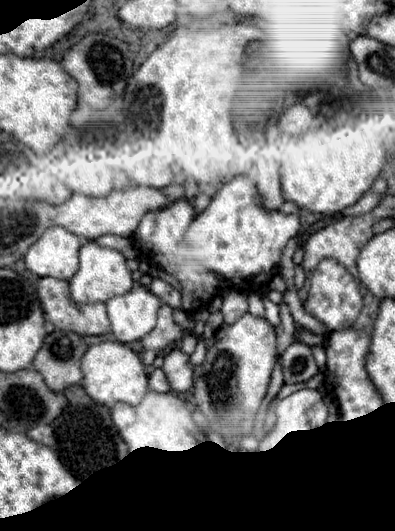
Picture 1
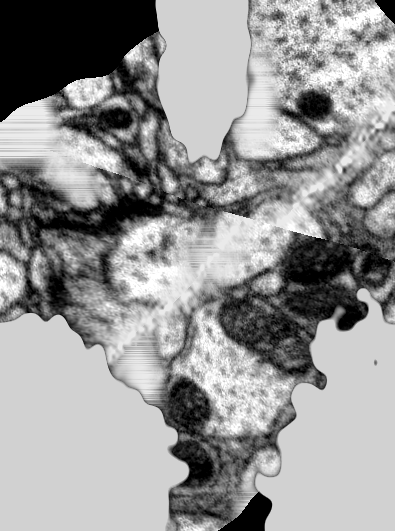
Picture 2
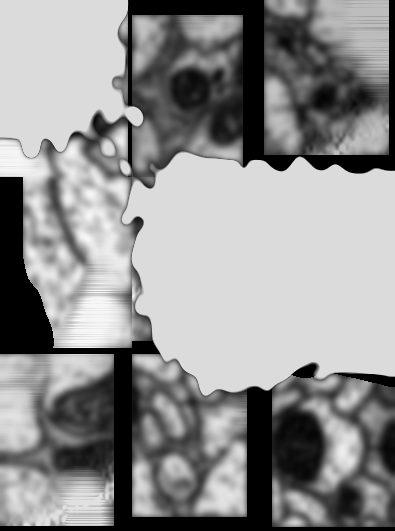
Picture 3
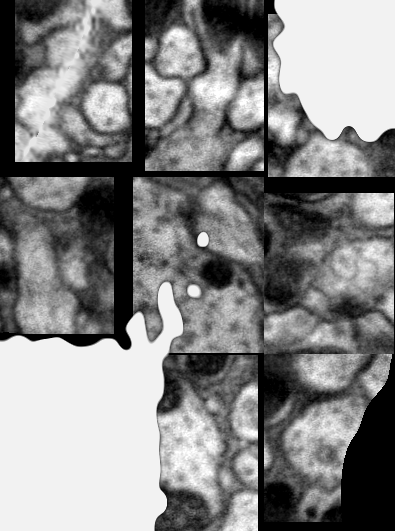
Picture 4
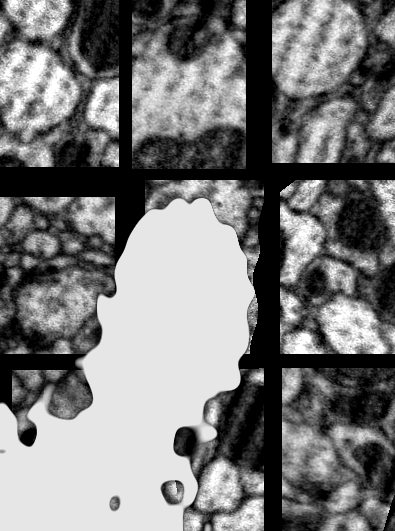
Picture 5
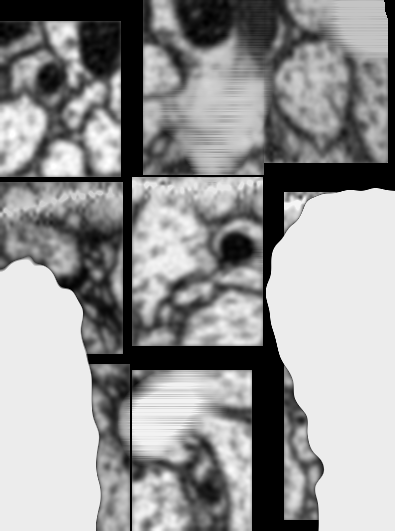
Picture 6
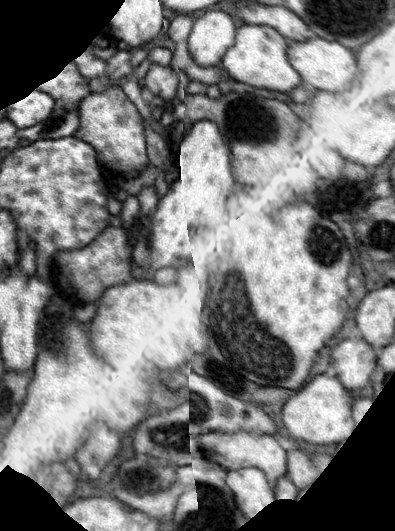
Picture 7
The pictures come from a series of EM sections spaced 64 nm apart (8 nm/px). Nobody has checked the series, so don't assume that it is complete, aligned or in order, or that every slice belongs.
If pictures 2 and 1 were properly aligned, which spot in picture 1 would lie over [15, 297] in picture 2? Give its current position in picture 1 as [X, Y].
[132, 294]

